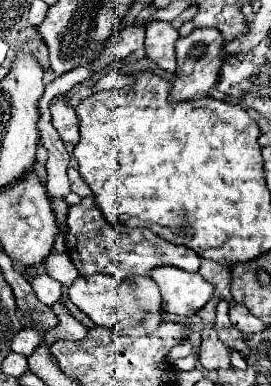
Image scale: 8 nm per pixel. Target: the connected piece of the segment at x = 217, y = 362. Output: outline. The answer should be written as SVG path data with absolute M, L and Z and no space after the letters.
M211 327L201 331L199 363L205 369L227 369L227 367L231 367L229 357L227 357L227 345L219 341L217 333Z

